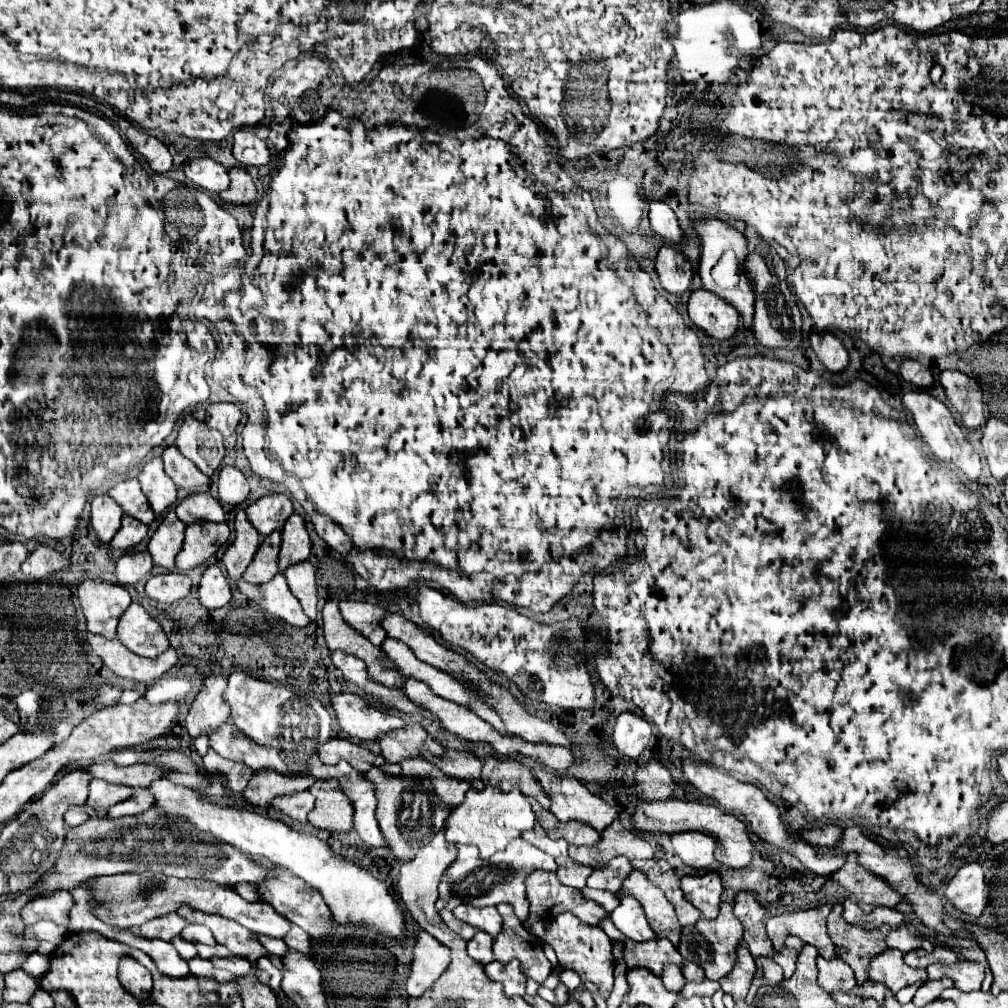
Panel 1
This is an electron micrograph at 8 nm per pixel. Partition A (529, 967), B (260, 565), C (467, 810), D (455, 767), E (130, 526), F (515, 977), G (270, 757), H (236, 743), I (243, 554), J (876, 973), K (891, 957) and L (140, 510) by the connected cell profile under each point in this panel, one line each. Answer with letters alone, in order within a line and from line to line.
A
B
C
D
E
F
G H
I
J K
L

